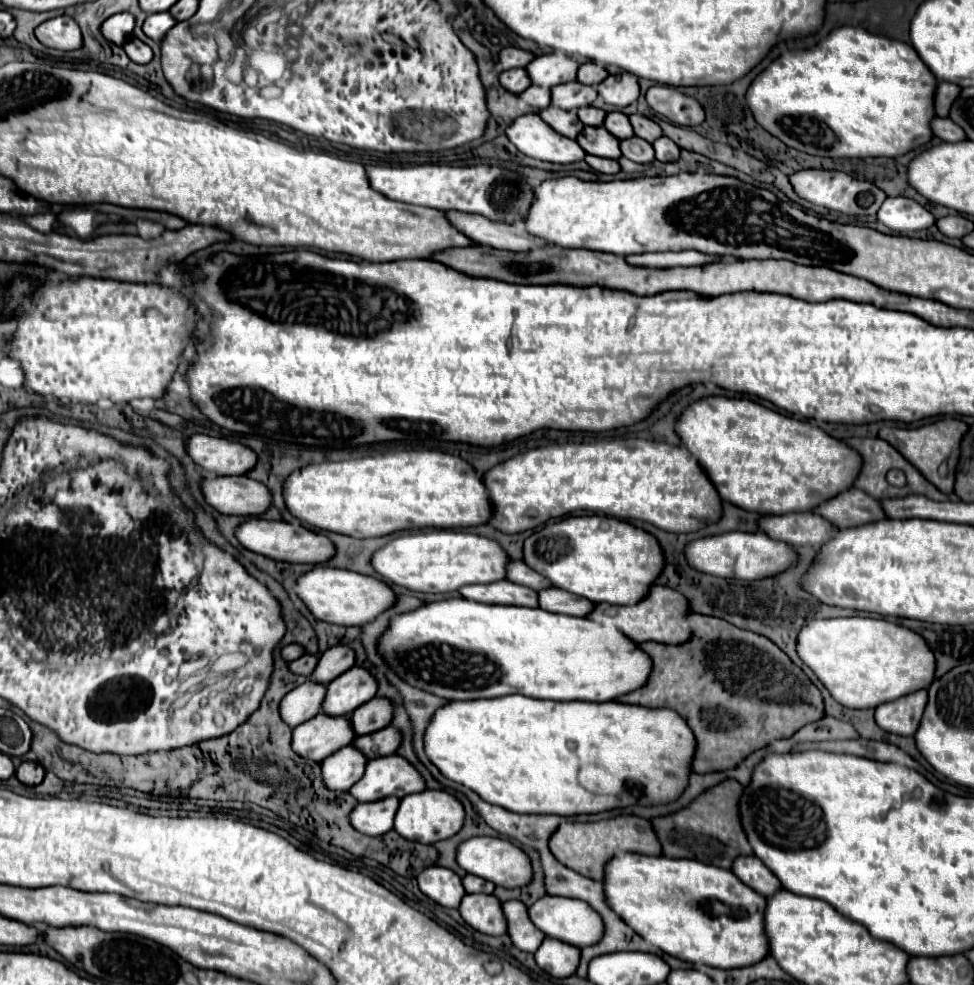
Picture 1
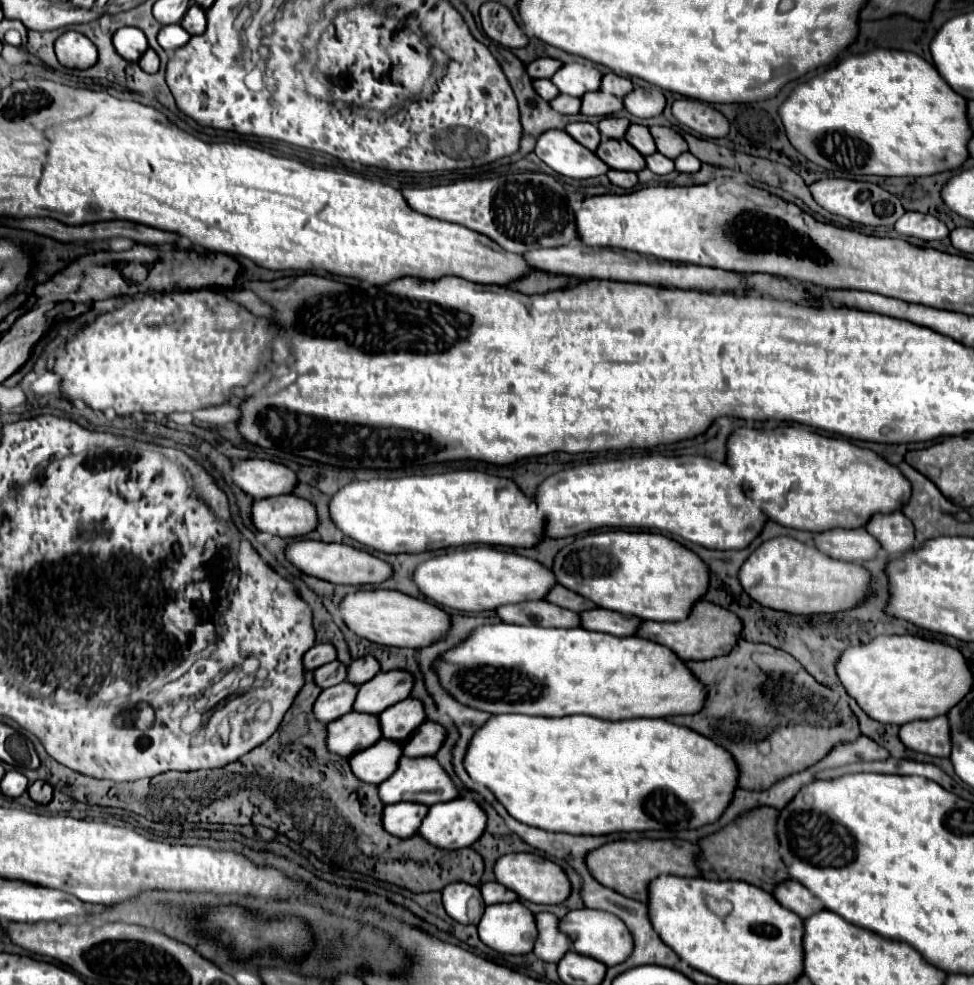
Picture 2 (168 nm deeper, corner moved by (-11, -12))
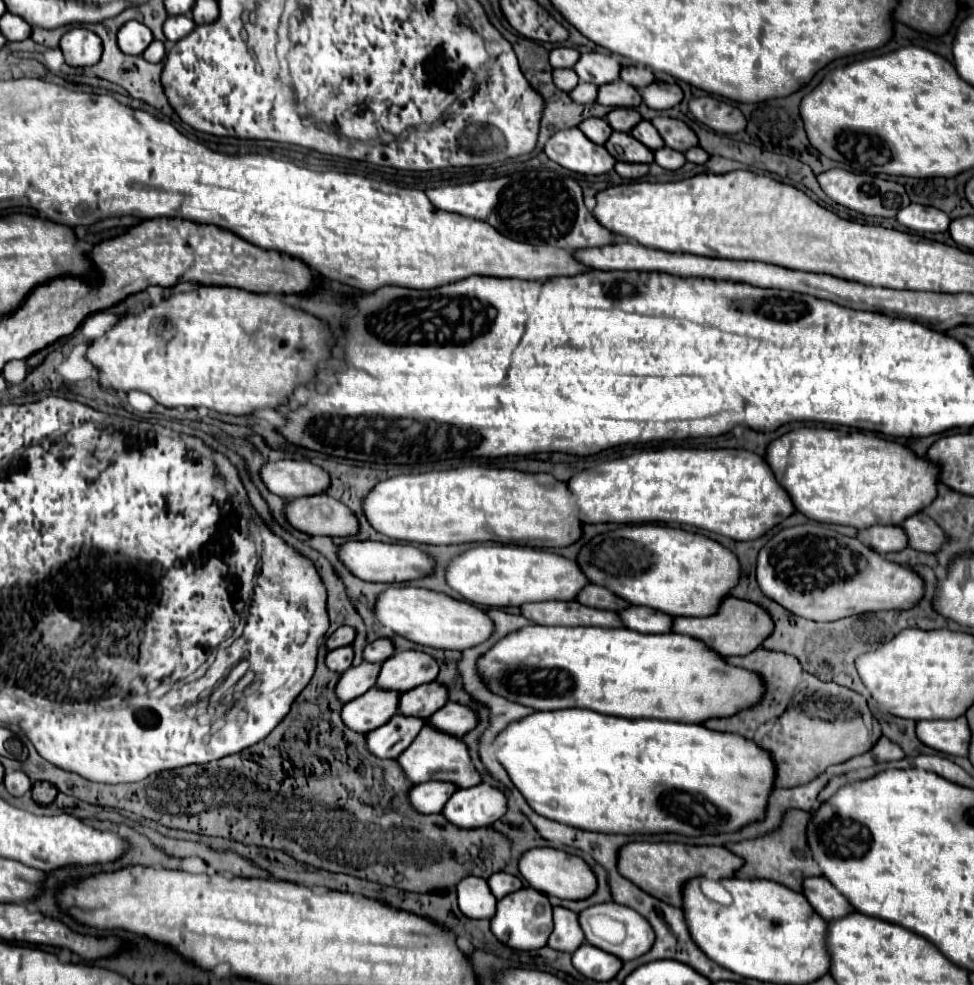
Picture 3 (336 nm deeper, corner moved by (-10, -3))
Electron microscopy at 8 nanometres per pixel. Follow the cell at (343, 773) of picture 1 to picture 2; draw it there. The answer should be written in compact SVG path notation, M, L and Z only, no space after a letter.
M381 739L373 747L359 751L351 757L353 773L367 783L383 783L401 759L401 743L393 743L391 739Z

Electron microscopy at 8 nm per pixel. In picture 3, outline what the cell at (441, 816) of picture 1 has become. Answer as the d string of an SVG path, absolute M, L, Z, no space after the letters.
M478 784L456 790L442 808L442 816L458 828L492 826L506 812L506 798L498 788Z

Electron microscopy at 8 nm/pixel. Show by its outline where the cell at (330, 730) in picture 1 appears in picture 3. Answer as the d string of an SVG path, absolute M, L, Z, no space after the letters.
M372 688L360 698L344 704L342 722L358 734L368 734L384 726L396 714L398 696L400 694L388 694L388 690Z

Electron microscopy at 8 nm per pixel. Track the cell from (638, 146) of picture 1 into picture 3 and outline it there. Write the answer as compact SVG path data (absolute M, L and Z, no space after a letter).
M664 146L664 148L654 150L654 162L656 162L658 166L666 168L666 170L678 170L678 168L686 162L686 158L684 158L682 152Z

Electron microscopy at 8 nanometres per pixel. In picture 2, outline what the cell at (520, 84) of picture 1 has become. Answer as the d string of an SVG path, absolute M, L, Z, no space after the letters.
M537 79L537 81L533 81L533 87L535 87L535 91L537 91L543 99L547 99L547 101L551 101L551 99L555 99L555 97L559 95L557 85L551 83L551 79Z

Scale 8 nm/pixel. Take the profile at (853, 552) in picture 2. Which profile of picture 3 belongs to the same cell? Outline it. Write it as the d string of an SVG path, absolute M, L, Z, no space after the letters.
M870 526L864 530L858 530L858 538L862 544L866 544L878 554L898 552L906 548L904 532L898 526Z

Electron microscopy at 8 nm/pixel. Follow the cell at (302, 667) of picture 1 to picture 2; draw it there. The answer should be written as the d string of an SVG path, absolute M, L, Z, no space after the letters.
M331 661L331 663L315 669L315 683L321 685L323 689L339 685L345 679L347 679L347 667L341 661Z

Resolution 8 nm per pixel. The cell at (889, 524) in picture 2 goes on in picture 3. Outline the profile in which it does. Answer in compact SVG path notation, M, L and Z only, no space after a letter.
M922 512L904 518L898 526L906 532L908 546L914 550L936 552L944 542L944 532L936 528L936 522L932 522L932 518Z

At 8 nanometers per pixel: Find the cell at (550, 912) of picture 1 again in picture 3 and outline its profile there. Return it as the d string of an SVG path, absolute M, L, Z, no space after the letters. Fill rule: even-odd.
M604 902L604 904L596 904L596 906L590 906L590 908L584 908L580 912L580 916L578 916L578 922L580 922L580 928L582 928L588 944L614 954L622 962L638 958L640 954L646 954L648 946L652 946L654 934L652 934L652 928L648 926L648 920L642 918L640 914L636 914L632 908L616 904L616 902ZM594 914L604 914L604 916L610 916L610 918L622 922L626 926L624 942L622 944L610 944L606 940L598 938L592 932L590 924L588 924L588 918L594 916Z

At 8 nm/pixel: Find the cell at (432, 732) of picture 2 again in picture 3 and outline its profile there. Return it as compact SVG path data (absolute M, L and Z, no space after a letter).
M448 702L440 710L436 710L430 718L426 718L424 724L432 726L438 732L444 732L444 734L460 738L460 736L464 736L466 732L470 732L476 726L476 716L466 706Z

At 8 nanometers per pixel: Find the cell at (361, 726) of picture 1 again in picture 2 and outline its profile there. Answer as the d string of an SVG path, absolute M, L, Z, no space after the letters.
M407 697L405 701L391 705L379 715L383 737L405 741L425 721L425 717L425 705L415 697Z

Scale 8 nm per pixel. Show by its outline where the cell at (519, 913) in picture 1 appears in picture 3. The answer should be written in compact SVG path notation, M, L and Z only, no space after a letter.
M556 906L552 914L554 914L554 930L548 938L548 946L560 952L576 950L576 946L584 942L584 934L576 922L576 912Z

